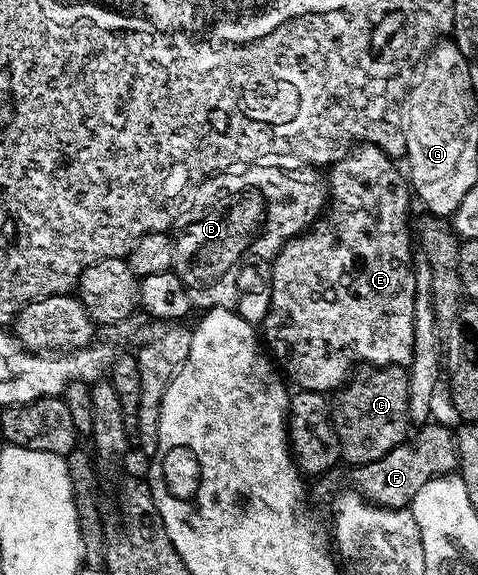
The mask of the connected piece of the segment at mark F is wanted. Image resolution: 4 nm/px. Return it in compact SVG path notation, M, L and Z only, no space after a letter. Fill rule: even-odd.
M428 422L420 425L404 444L395 445L383 458L356 469L360 491L366 500L382 504L384 508L409 508L415 494L437 476L448 476L458 471L457 437L454 429Z

